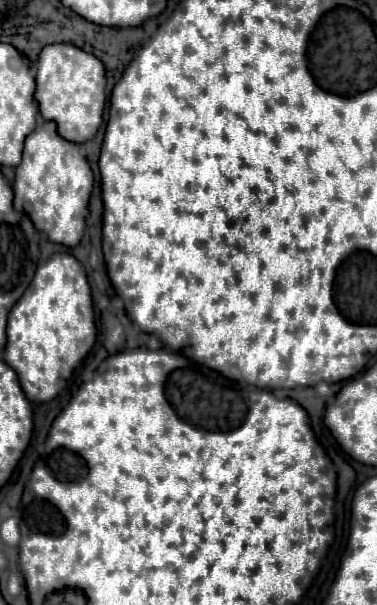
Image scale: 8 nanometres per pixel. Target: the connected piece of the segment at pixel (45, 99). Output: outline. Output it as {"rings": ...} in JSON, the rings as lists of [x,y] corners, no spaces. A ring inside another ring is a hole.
{"rings":[[[73,44],[45,46],[37,60],[35,100],[45,120],[57,124],[57,134],[69,142],[83,144],[91,140],[101,122],[105,108],[105,68],[103,64]]]}

